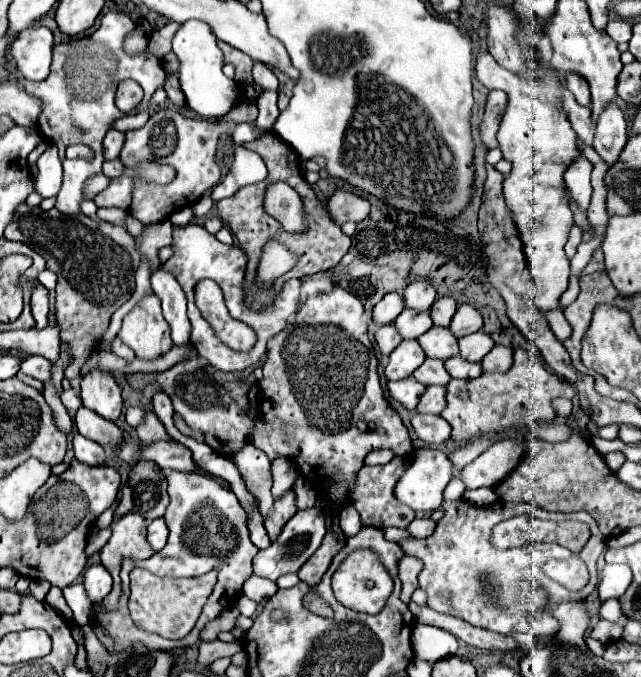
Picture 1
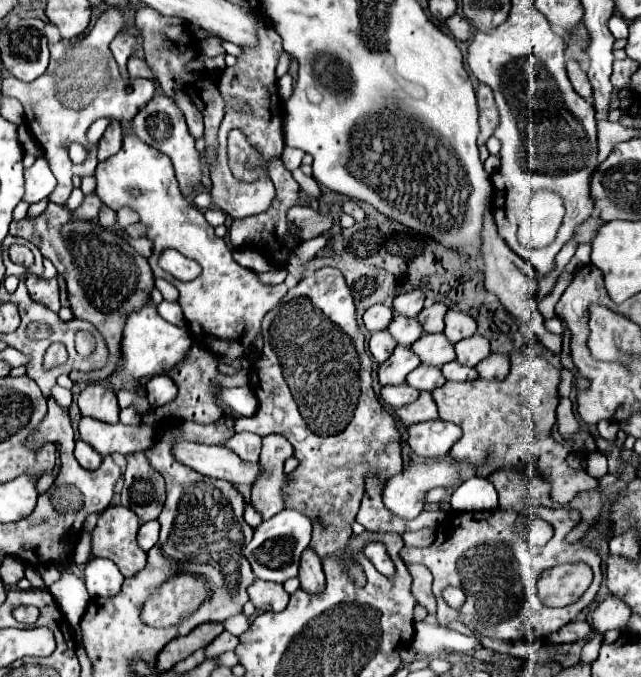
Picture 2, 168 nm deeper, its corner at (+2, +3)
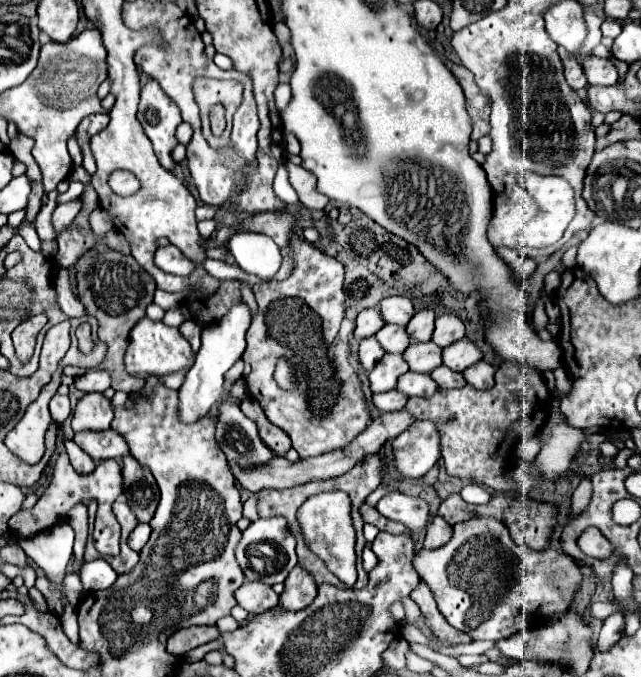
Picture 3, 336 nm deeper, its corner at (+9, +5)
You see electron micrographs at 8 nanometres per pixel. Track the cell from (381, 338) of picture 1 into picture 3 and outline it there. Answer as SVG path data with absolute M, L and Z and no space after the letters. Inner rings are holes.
M366 337L360 341L360 347L358 347L358 357L360 357L360 363L366 371L370 371L384 355L384 349L376 343L376 337Z

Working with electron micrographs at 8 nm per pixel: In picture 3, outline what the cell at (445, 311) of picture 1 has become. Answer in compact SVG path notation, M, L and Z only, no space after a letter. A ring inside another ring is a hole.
M430 309L418 311L406 325L406 333L410 335L410 341L430 341L434 331L434 319L436 319L434 311Z

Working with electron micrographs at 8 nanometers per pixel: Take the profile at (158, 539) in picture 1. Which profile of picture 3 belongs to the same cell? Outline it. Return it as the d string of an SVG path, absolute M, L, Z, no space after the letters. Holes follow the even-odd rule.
M140 523L140 525L130 533L130 537L128 537L128 545L130 545L134 551L140 551L140 549L146 545L146 541L148 541L150 531L152 531L150 525Z

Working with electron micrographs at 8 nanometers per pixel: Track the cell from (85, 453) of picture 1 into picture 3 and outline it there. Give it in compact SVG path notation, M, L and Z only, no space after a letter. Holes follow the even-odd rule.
M66 439L64 441L64 445L66 445L66 453L68 453L68 457L70 457L70 463L72 463L72 467L78 471L78 473L92 473L94 471L94 467L96 467L96 463L72 441L72 439Z

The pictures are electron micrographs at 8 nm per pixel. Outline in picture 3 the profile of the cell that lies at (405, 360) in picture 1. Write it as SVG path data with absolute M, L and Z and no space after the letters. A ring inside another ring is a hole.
M384 355L376 367L368 373L372 393L384 393L396 387L400 375L408 371L408 365L402 355Z

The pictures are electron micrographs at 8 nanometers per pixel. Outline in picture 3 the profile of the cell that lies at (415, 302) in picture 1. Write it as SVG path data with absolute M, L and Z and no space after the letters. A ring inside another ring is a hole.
M388 297L380 303L380 315L386 323L406 327L414 317L414 307L406 297Z

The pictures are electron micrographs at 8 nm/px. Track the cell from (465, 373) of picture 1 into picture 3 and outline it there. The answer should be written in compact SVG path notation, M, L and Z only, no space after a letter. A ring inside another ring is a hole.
M440 365L438 369L434 369L430 373L430 377L438 383L440 389L458 389L458 387L464 387L466 385L462 373L456 373L456 371L448 369L446 365Z

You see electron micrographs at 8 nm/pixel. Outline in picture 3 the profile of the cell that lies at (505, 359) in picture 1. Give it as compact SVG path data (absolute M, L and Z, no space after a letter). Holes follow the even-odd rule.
M484 359L478 361L476 365L468 367L462 375L464 375L466 383L476 387L476 389L490 389L490 387L494 387L494 367L490 363L486 363Z

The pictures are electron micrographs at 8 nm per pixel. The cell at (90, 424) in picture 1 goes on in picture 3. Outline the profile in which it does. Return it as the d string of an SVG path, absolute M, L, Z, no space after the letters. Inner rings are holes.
M112 429L100 431L100 433L94 433L94 431L76 433L74 443L82 451L86 451L94 459L94 463L100 463L104 459L118 459L128 453L128 445L124 437Z

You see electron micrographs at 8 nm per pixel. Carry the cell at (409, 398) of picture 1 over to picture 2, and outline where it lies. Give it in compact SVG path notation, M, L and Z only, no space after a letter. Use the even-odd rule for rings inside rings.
M407 383L391 385L391 387L387 385L387 387L381 389L381 399L383 399L387 405L391 405L393 409L399 409L399 407L403 407L403 405L409 405L409 403L413 403L417 397L419 397L419 391L413 389L411 385L407 385Z

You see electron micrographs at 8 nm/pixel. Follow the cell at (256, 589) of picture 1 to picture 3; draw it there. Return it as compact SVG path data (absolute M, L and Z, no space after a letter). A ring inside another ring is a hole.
M254 581L254 583L244 583L236 591L236 601L250 615L260 615L278 605L278 595L272 591L270 585Z

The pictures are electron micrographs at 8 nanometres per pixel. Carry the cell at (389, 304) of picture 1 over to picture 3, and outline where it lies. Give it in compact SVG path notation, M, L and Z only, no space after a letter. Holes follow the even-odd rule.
M366 309L358 315L356 319L356 329L354 329L354 337L360 341L360 339L366 339L366 337L372 337L376 335L376 331L384 327L384 319L380 317L380 313L376 309Z

